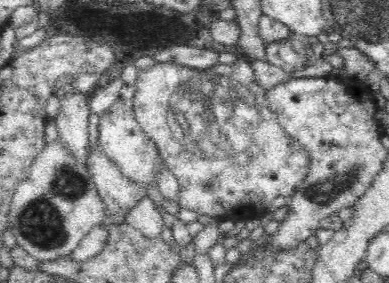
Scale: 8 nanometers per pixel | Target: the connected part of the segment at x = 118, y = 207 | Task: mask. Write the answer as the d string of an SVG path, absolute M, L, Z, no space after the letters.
M99 148L89 150L87 167L106 205L107 215L115 221L124 220L131 209L146 196L146 189L122 175L119 167L111 163Z

